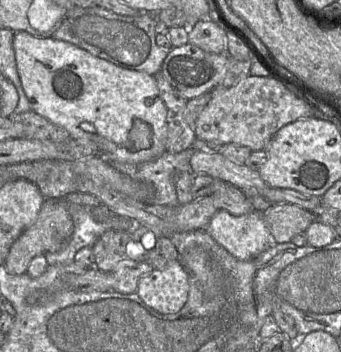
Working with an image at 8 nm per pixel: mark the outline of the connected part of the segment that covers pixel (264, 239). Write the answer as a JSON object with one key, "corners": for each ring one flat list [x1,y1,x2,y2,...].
{"corners":[[218,210,206,231,238,260,249,260,273,243,262,212,256,210,239,216]]}

